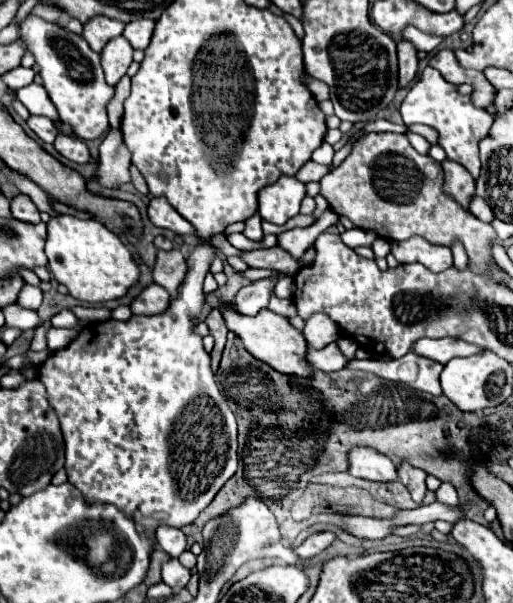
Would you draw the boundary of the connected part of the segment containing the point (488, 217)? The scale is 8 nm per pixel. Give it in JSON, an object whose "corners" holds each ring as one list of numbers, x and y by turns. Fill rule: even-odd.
{"corners":[[473,196,471,202,469,202,469,210,483,222,491,222,493,220,493,212,491,208,487,206,487,202,483,202,479,196]]}

